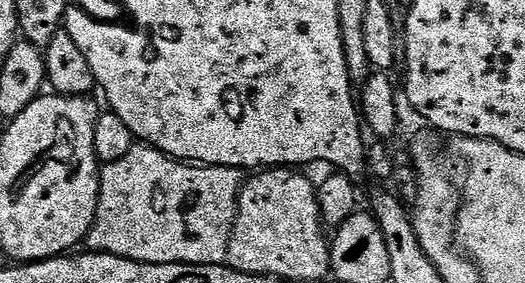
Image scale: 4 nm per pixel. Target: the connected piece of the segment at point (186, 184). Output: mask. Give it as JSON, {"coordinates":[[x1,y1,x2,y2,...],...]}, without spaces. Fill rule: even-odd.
{"coordinates":[[135,143,124,159,101,166,98,210,85,248,149,265,223,264,243,184,241,169,176,161,150,145]]}

